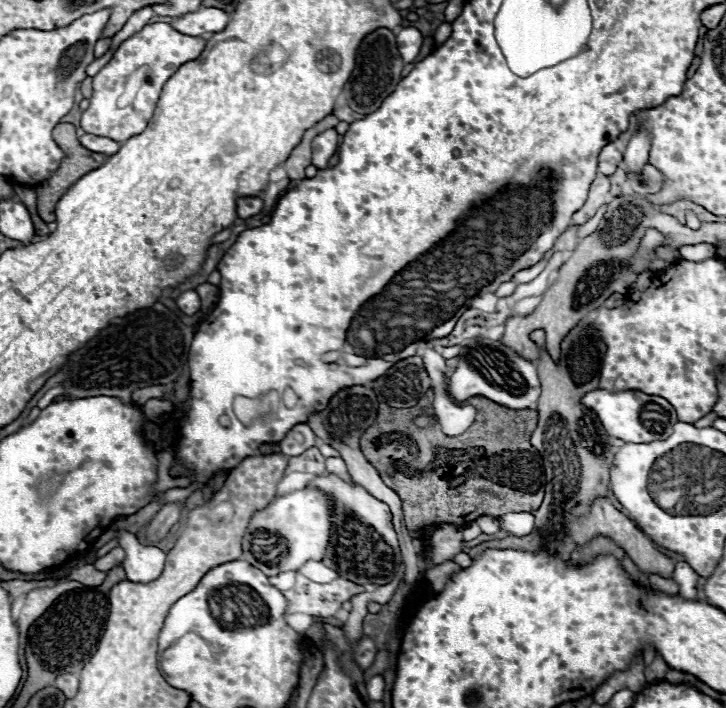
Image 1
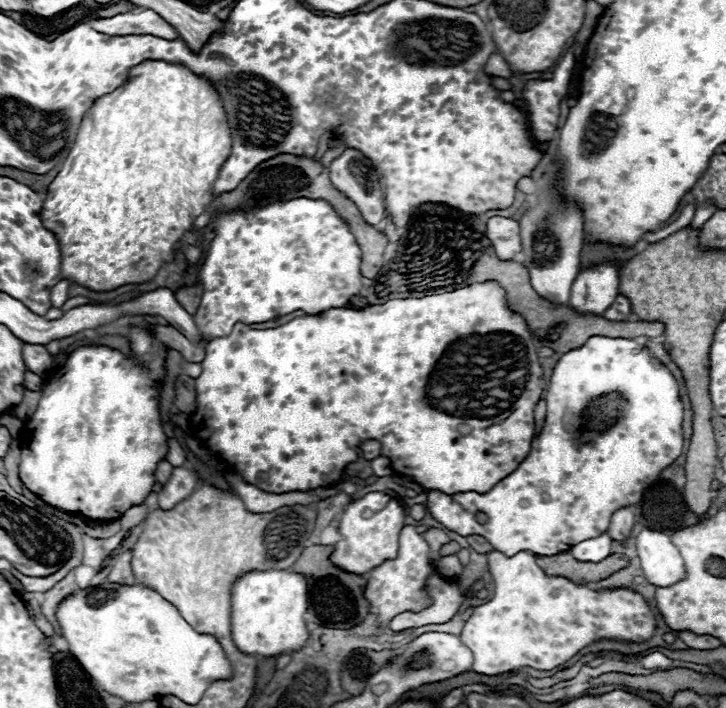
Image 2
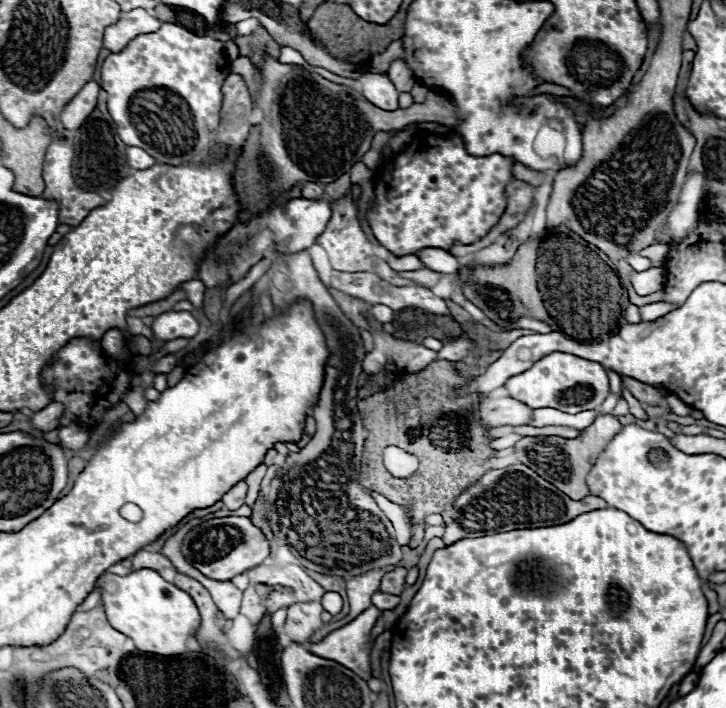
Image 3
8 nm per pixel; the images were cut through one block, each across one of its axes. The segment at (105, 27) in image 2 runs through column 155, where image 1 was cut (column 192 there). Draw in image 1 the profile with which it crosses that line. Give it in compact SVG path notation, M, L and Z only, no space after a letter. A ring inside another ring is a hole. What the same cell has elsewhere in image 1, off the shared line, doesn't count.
M200 8L196 12L188 12L184 16L174 18L172 28L188 36L202 36L206 32L220 32L226 28L230 16L218 8Z

